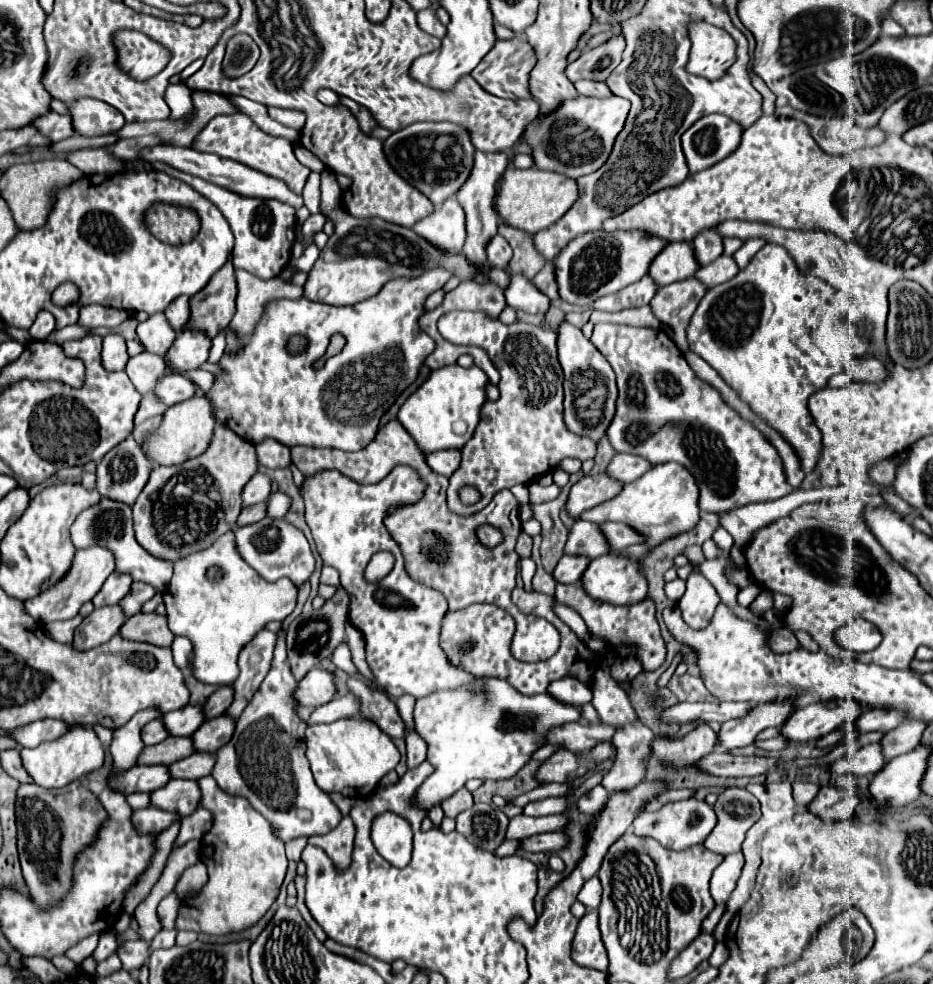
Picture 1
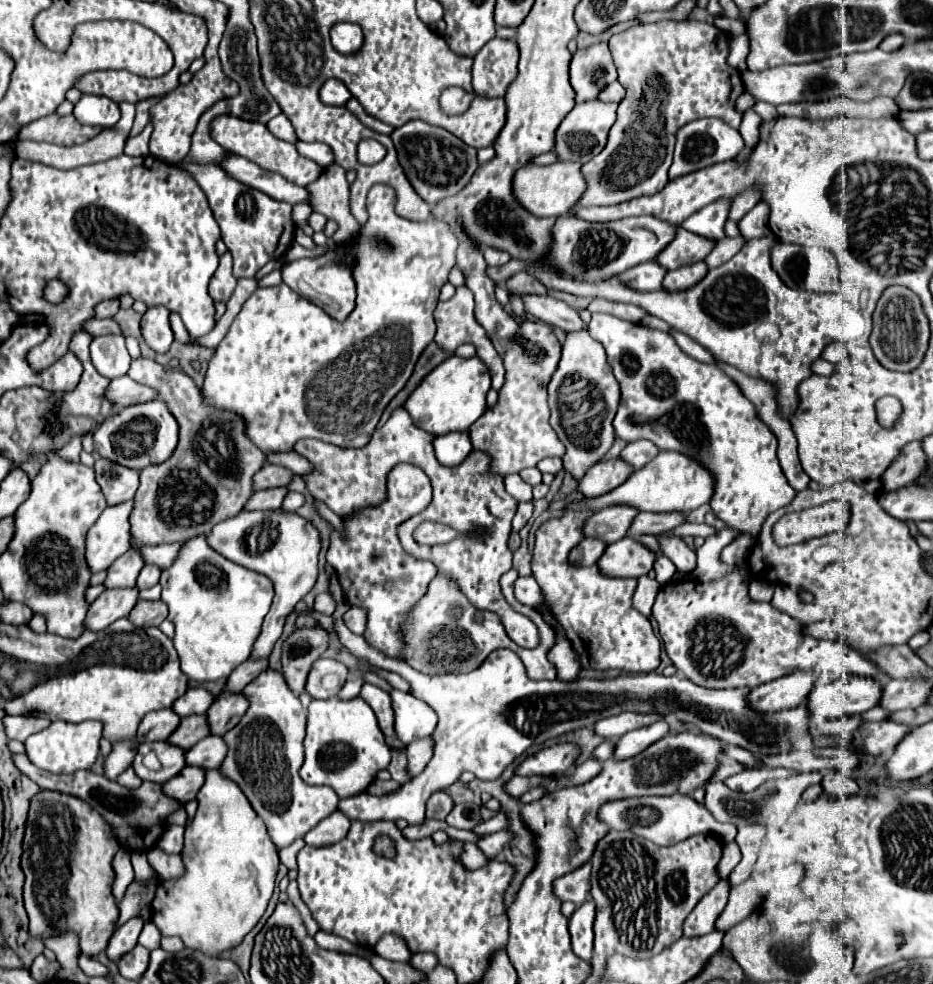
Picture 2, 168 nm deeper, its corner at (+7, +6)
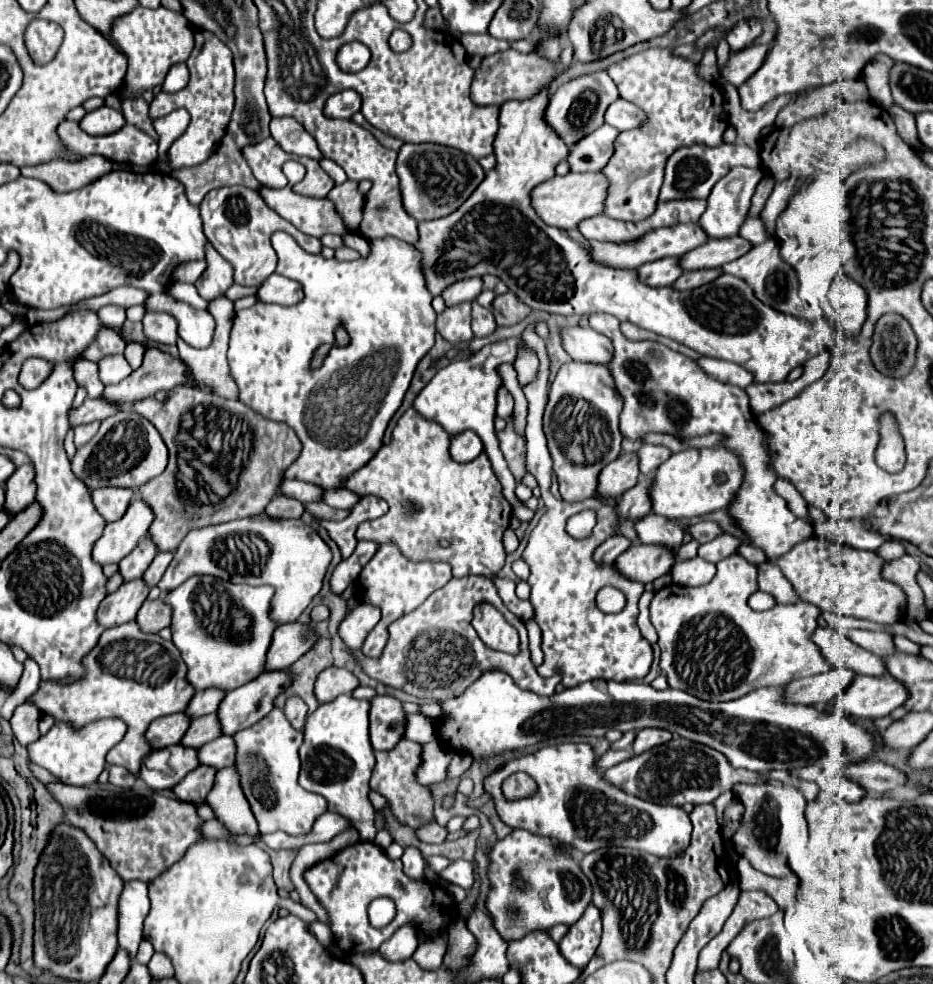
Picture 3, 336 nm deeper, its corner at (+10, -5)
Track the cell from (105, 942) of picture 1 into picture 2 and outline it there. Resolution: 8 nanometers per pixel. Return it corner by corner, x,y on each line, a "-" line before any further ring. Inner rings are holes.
39,791
29,805
25,837
23,837
23,855
21,855
21,869
25,873
25,887
23,899
25,909
29,915
29,931
37,937
51,935
51,927
65,927
65,925
89,925
79,929
81,937
81,953
97,955
101,953
111,937
111,929
105,925
115,925
119,917
117,903
111,895
113,883
113,867
111,859
117,853
119,845
113,837
113,829
105,825
105,817
97,813
89,803
79,801
79,797
69,797
67,793
57,791

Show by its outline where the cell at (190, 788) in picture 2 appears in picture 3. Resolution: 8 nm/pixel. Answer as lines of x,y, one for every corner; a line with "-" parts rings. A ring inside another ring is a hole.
200,764
196,770
184,776
178,786
174,786
176,796
184,802
196,802
196,804
204,802
206,794
214,786
214,774
216,774
216,768

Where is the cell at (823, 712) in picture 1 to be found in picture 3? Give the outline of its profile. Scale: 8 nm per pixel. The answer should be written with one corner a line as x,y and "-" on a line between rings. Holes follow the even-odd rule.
886,674
880,678
874,676
856,676
854,682
850,684
850,688
846,688
840,696
838,696
838,706
844,710
846,716
852,718
882,718
888,716
894,708
902,706
908,700
908,690
906,686
902,686
902,682
898,682
894,676

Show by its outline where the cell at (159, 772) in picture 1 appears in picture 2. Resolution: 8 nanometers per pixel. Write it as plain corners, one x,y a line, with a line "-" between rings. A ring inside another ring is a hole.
165,741
159,743
141,743
137,749
137,757
133,761
133,769
137,773
137,777
141,777
141,781
153,781
153,783
165,783
171,777
175,777
181,769
185,767
185,757
183,757
183,749
169,745
-
153,751
161,763
159,771
151,771
143,765
143,757

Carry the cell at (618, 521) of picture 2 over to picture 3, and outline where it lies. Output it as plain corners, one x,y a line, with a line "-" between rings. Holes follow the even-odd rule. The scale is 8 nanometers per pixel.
642,476
640,482
630,488
628,492
622,494
622,500
616,508
618,516
626,516
632,522
650,514
652,504
650,504
650,484
652,484
652,476

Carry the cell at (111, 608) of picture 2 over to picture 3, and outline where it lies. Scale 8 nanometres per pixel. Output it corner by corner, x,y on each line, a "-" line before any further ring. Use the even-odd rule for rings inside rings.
142,578
124,582
116,592
108,594
98,610
98,622
104,628
114,628
122,622
130,622
136,618
140,606
148,598
150,586
144,584

